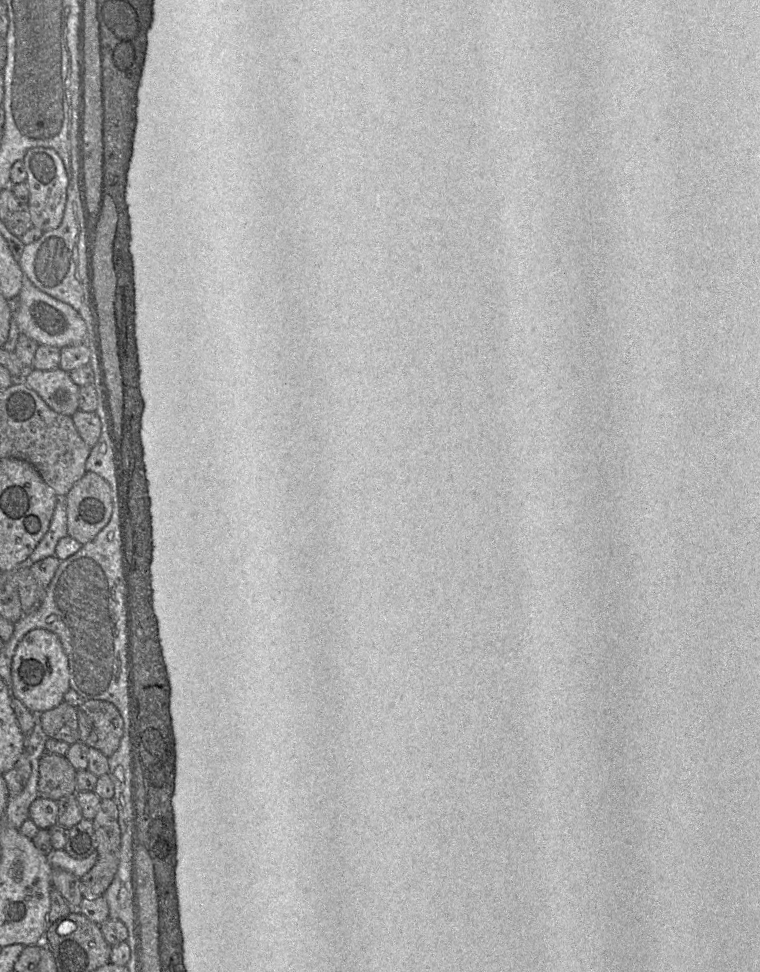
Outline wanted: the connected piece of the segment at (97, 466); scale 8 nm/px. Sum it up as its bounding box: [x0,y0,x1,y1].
[85,420,118,502]

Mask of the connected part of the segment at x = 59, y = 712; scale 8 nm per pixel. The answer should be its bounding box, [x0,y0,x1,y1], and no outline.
[39,702,79,745]

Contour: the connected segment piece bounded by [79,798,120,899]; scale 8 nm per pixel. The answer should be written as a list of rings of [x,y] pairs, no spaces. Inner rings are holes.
[[[111,798],[101,799],[92,822],[97,859],[94,866],[79,878],[83,898],[87,899],[104,894],[114,878],[119,863],[118,809]]]

